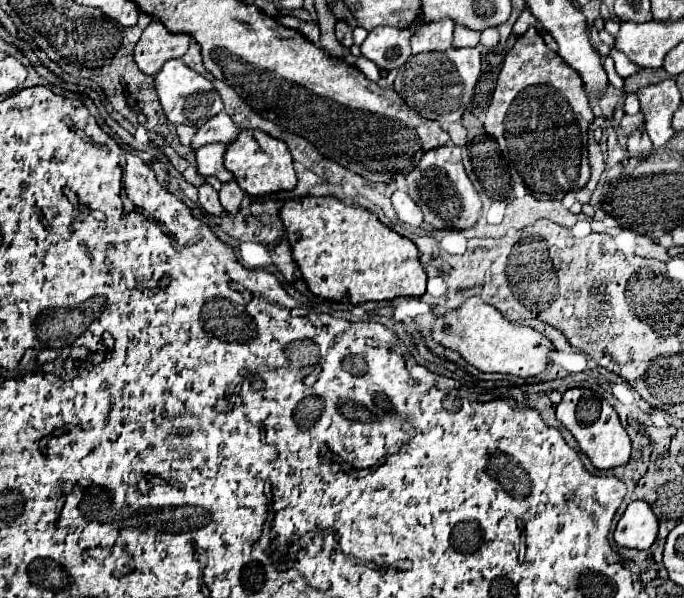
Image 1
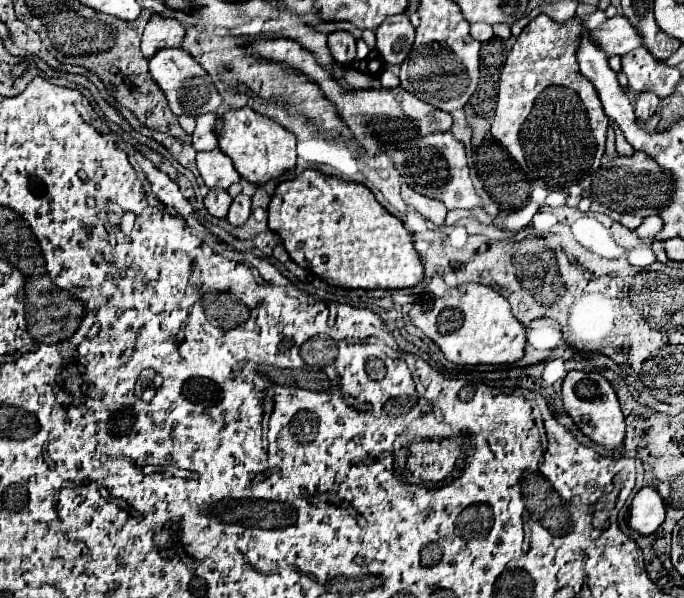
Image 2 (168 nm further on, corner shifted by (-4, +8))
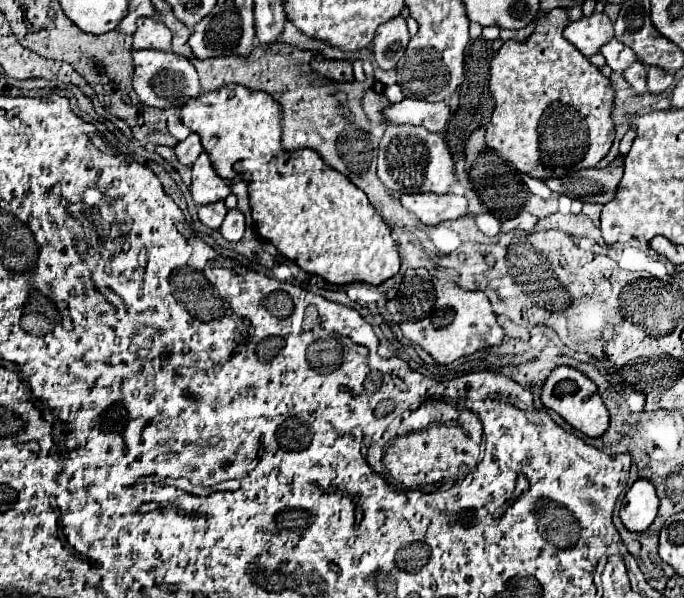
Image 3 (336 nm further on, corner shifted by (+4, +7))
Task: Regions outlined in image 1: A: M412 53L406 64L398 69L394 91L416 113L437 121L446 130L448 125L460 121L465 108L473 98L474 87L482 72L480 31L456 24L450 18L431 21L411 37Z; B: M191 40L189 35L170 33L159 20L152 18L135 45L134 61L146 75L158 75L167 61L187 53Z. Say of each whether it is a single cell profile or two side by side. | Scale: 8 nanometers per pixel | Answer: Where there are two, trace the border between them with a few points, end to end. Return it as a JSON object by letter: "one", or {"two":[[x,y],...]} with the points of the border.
{"A":{"two":[[456,24],[453,27],[453,43],[455,45],[459,47],[479,46]]},"B":"one"}

